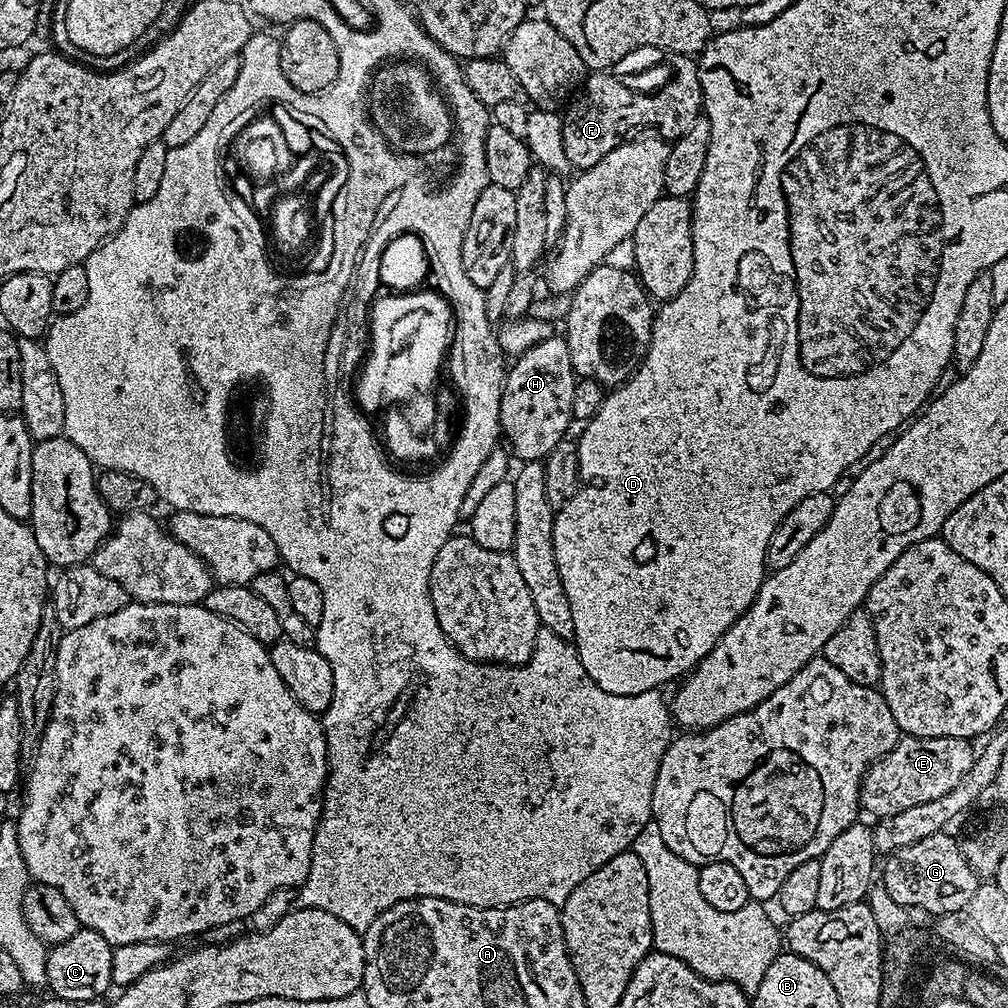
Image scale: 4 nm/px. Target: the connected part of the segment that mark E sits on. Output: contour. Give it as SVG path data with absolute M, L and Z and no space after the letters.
M901 735L900 741L882 757L876 760L864 775L860 784L860 808L868 811L875 818L902 814L902 810L910 810L910 806L922 806L922 802L934 802L934 798L942 798L942 794L950 794L962 778L970 771L974 759L973 745L962 738L926 738L925 736Z

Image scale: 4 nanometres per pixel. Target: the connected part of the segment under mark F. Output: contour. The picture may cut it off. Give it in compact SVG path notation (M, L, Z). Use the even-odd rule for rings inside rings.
M673 55L670 60L671 76L664 86L654 92L642 93L627 89L623 85L621 77L613 74L608 70L596 70L591 73L579 85L576 97L567 104L563 109L563 126L562 126L562 150L565 151L566 158L569 160L571 167L576 170L583 170L594 166L606 157L610 151L625 142L626 137L635 128L649 128L649 133L655 134L664 140L671 142L678 139L702 114L704 107L704 95L700 85L700 70L697 61L691 56Z

